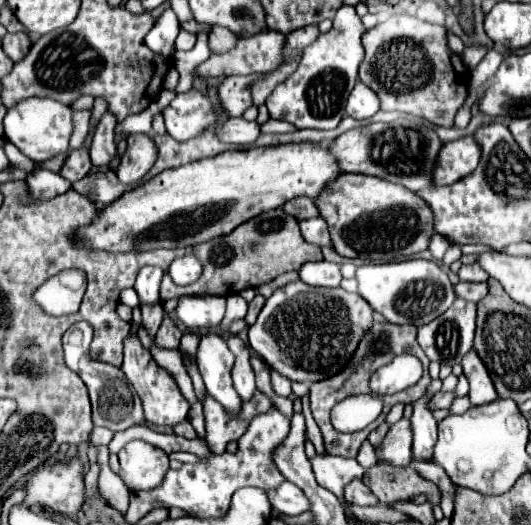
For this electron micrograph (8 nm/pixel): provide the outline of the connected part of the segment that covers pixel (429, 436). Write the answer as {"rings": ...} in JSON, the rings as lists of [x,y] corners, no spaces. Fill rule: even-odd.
{"rings":[[[433,380],[427,388],[425,396],[413,404],[411,416],[411,430],[413,430],[413,460],[415,462],[435,462],[433,460],[433,446],[437,440],[437,422],[427,410],[427,402],[433,394],[441,390],[442,381]]]}

